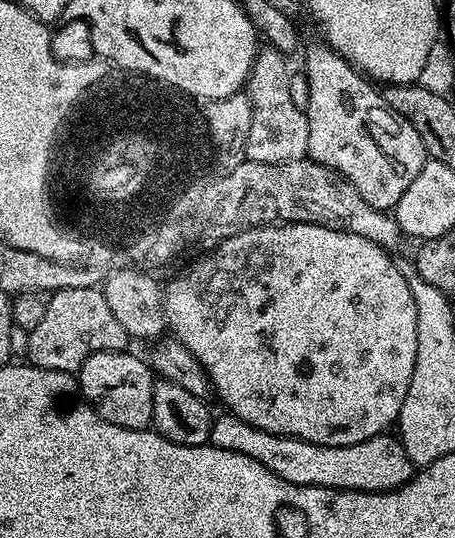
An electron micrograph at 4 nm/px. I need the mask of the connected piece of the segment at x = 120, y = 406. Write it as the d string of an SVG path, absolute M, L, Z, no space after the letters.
M99 350L77 372L79 392L109 424L130 430L145 430L152 425L153 388L157 378L150 365L127 350Z

